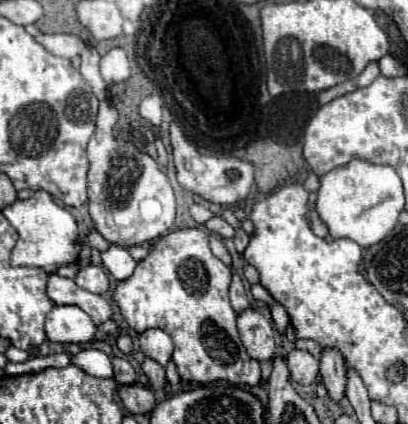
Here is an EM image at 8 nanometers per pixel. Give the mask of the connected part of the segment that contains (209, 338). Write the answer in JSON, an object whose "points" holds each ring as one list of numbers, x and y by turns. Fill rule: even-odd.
{"points":[[179,229,163,235,149,255,137,263,135,273,119,281,113,299,117,301,123,317,127,323,139,334,150,328,161,328,167,331,175,341,175,365,181,375,181,379,189,383,211,383,225,379,229,383,237,385,257,385,261,379,259,361,249,357,235,325,235,315,231,301,229,301,229,283,231,283,231,271,229,267,217,259,209,249,209,237,201,229]]}

